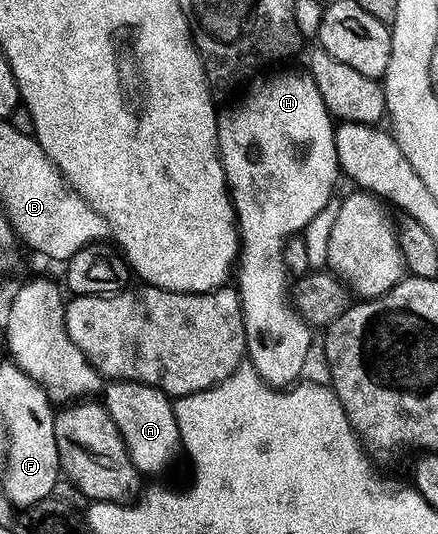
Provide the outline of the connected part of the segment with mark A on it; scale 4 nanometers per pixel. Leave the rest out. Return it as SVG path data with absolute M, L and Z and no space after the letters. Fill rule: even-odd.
M109 381L104 385L105 408L111 413L138 472L148 476L163 470L176 457L177 451L179 455L182 450L170 396L164 395L158 387L149 387L145 383Z

